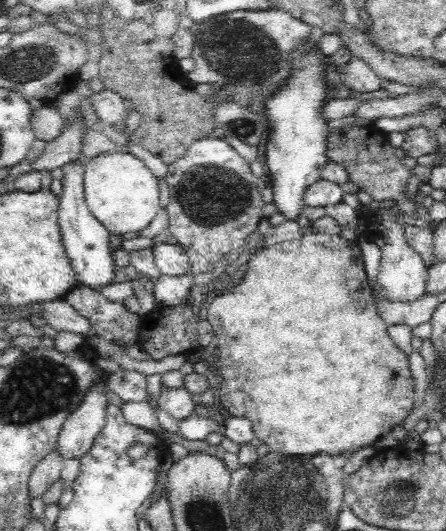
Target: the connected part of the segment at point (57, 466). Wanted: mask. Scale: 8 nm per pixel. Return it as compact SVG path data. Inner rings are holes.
M56 448L52 449L38 462L28 482L30 500L36 496L44 496L49 486L60 478L62 466L64 466L64 457L60 455L60 451Z

